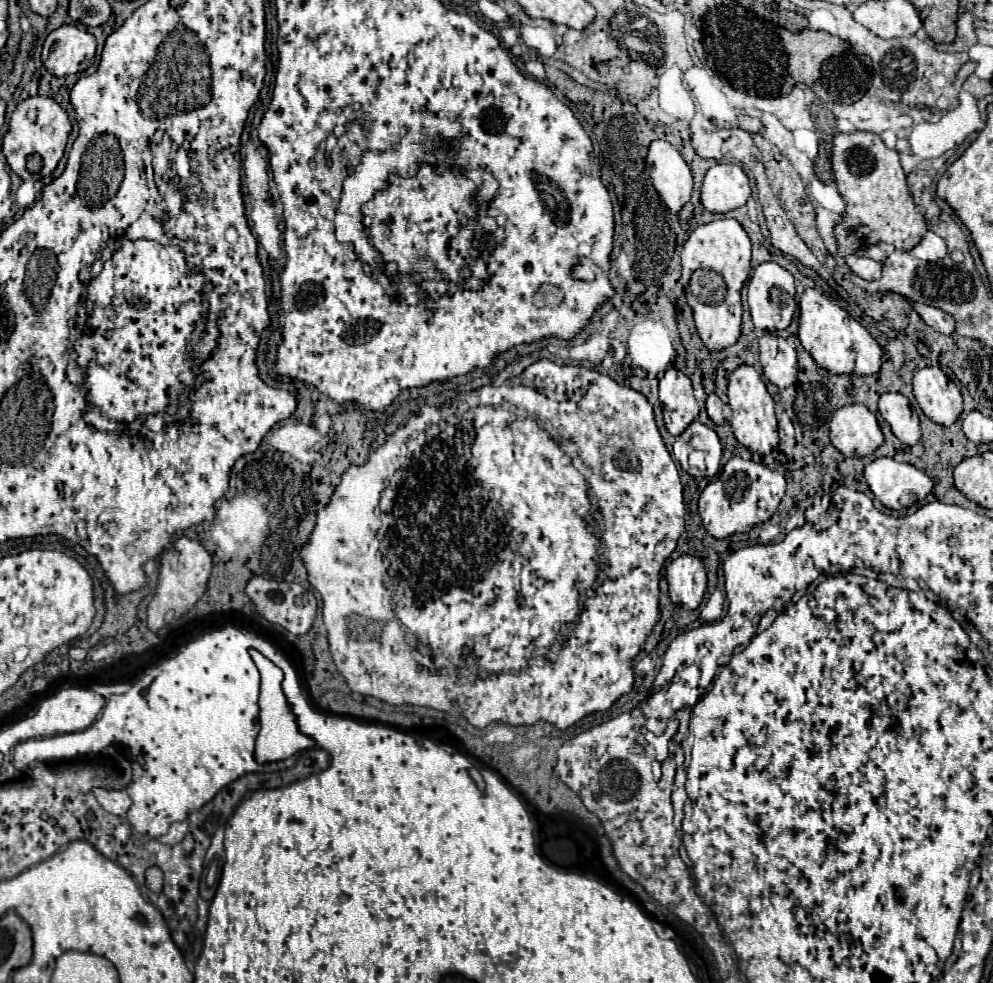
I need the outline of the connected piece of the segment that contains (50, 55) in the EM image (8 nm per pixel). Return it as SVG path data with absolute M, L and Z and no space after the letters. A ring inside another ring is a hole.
M62 25L48 33L42 49L42 63L52 75L66 77L86 71L94 59L94 53L94 35L76 25Z

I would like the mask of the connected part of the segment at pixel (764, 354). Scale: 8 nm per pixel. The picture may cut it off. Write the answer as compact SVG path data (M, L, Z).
M766 333L760 339L760 363L768 381L780 389L792 385L798 377L796 349L778 335Z

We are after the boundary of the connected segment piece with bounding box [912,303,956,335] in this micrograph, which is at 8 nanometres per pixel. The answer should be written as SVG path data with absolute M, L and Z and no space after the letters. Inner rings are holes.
M912 303L912 305L914 305L914 309L916 309L916 313L918 313L934 331L938 331L938 333L942 333L942 335L952 335L952 333L954 333L956 321L954 321L952 315L940 311L940 309L932 307L932 305L924 305L924 303Z

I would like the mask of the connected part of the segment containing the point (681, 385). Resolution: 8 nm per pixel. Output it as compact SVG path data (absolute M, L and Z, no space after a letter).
M670 367L660 379L660 403L664 423L676 437L698 417L700 411L690 379L674 367Z

